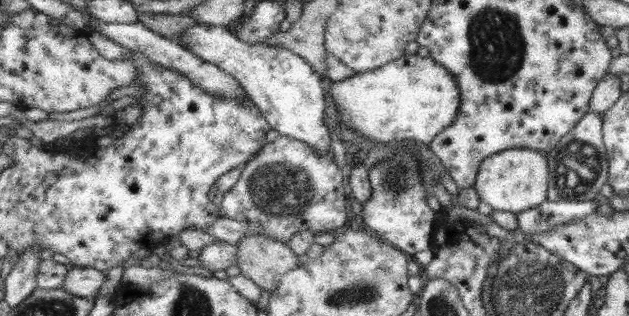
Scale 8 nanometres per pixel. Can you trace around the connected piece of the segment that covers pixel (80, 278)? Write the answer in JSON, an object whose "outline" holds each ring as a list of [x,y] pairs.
{"outline":[[[73,266],[68,270],[63,287],[75,296],[93,299],[105,284],[105,273],[87,266]]]}

